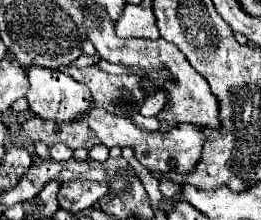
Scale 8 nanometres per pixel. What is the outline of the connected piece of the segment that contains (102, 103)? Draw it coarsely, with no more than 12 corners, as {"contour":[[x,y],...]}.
{"contour":[[63,67],[93,107],[131,117],[147,97],[139,75]]}

